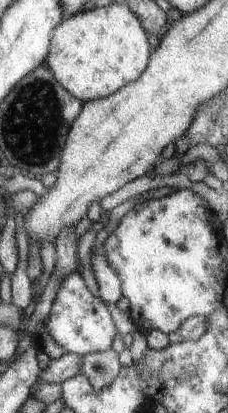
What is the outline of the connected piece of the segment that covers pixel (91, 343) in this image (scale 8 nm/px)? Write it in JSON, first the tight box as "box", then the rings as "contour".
{"box":[44,270,117,356],"contour":[[[73,270],[62,279],[55,294],[48,321],[44,324],[61,347],[64,347],[67,352],[80,356],[89,352],[108,350],[117,335],[117,329],[107,305],[93,297],[91,291],[87,289],[83,276],[77,270]]]}

